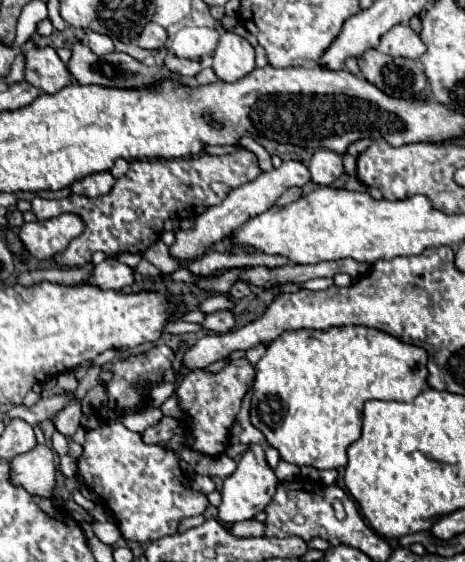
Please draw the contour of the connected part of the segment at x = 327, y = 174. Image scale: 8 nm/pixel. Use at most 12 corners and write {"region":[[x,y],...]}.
{"region":[[315,151],[309,171],[317,185],[343,177],[341,155]]}

